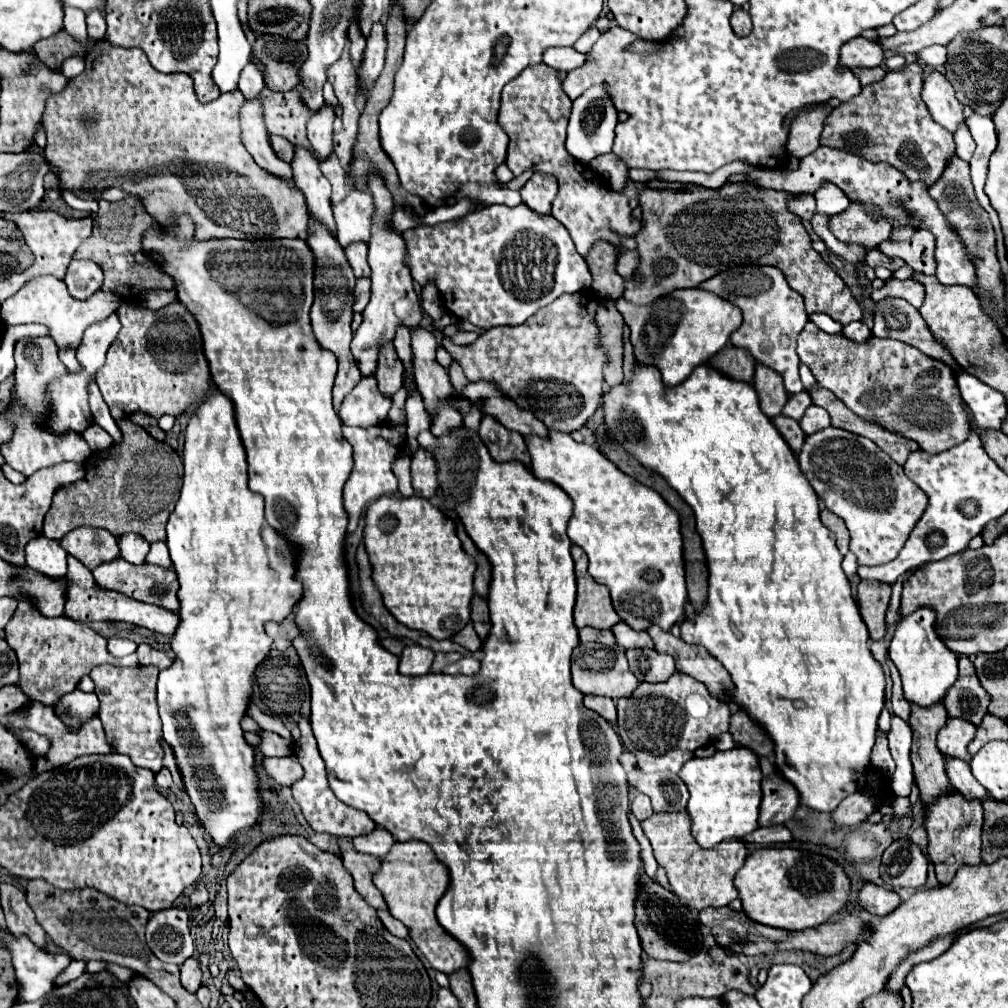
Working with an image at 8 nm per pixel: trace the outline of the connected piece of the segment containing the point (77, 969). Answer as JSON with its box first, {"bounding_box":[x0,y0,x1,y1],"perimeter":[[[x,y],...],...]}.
{"bounding_box":[55,960,85,986],"perimeter":[[[71,960],[71,966],[67,966],[59,976],[57,976],[57,980],[55,980],[55,986],[61,986],[61,984],[67,984],[67,982],[71,982],[71,980],[75,980],[75,978],[79,978],[81,974],[83,974],[83,970],[85,970],[85,962],[77,962],[77,960]]]}

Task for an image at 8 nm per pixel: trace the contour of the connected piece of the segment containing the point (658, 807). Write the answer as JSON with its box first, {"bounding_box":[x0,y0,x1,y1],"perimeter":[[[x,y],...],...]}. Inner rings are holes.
{"bounding_box":[629,768,689,812],"perimeter":[[[635,768],[629,774],[629,784],[651,798],[655,812],[685,812],[689,792],[677,774],[645,774]]]}

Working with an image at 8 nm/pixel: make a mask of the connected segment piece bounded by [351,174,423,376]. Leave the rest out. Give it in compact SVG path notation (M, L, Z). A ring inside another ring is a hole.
M373 174L369 178L369 190L375 200L375 222L371 230L371 240L369 240L369 266L371 266L371 300L367 308L363 310L363 322L357 328L353 342L351 342L351 352L355 356L355 362L361 370L361 376L373 376L377 370L377 358L379 350L395 338L395 332L399 326L415 328L423 320L421 312L421 302L415 288L413 288L413 278L409 274L409 268L405 266L405 242L401 234L389 228L389 212L393 212L395 204L391 200L391 194L387 186L383 184L379 174Z

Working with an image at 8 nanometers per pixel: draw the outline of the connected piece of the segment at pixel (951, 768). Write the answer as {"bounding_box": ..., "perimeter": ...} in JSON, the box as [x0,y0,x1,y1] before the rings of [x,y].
{"bounding_box":[945,758,987,802],"perimeter":[[[945,758],[945,766],[947,766],[947,776],[949,776],[953,788],[959,794],[963,794],[967,800],[979,800],[979,802],[987,798],[987,790],[975,780],[967,762]]]}

